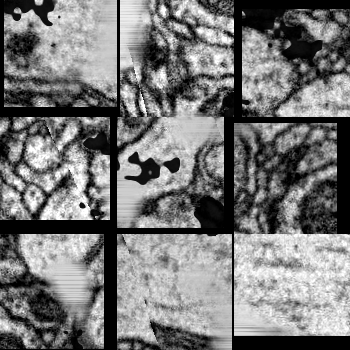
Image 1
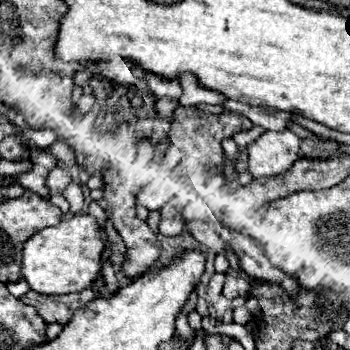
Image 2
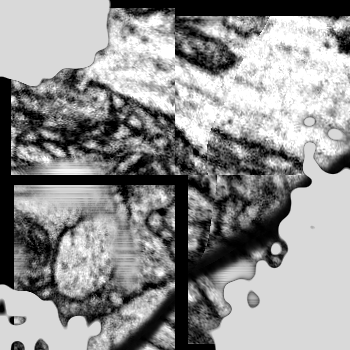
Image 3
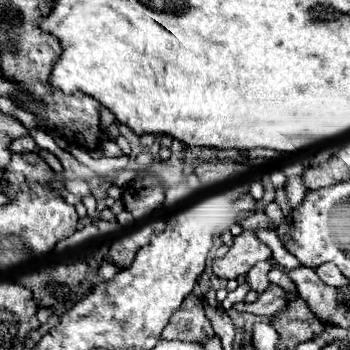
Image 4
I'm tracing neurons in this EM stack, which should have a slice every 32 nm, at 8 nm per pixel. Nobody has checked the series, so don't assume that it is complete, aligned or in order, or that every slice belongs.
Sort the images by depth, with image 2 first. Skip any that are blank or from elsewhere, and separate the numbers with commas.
2, 3, 4, 1

